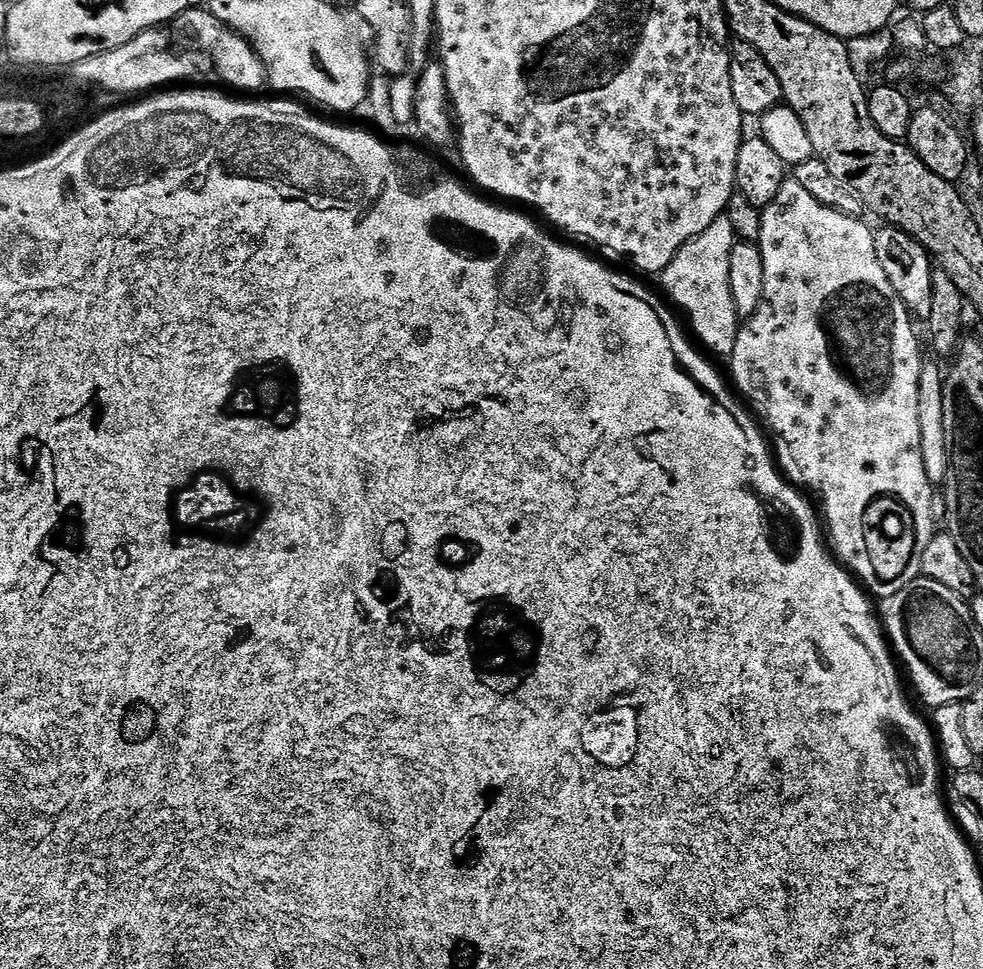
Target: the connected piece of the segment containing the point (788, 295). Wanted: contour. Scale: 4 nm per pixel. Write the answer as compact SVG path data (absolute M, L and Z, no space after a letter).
M795 178L784 181L782 190L778 190L778 198L770 202L770 206L762 209L762 234L759 238L762 250L762 271L766 273L766 282L762 282L762 302L758 302L758 310L747 317L739 325L734 350L730 357L732 363L732 380L736 383L735 391L745 396L757 413L764 412L772 432L780 441L774 444L775 451L780 451L778 460L783 475L793 485L805 484L812 492L820 495L824 503L824 516L828 519L826 532L832 535L831 547L860 575L859 583L873 597L887 598L893 596L902 586L920 575L922 550L926 550L930 538L934 535L932 528L932 492L934 486L926 478L926 468L922 466L921 435L918 434L918 378L920 377L920 340L912 329L914 323L907 306L898 298L894 286L890 286L890 278L886 278L886 270L878 262L878 254L874 254L874 232L863 224L863 219L847 216L844 212L834 210L818 198L814 198L804 187L798 186Z

